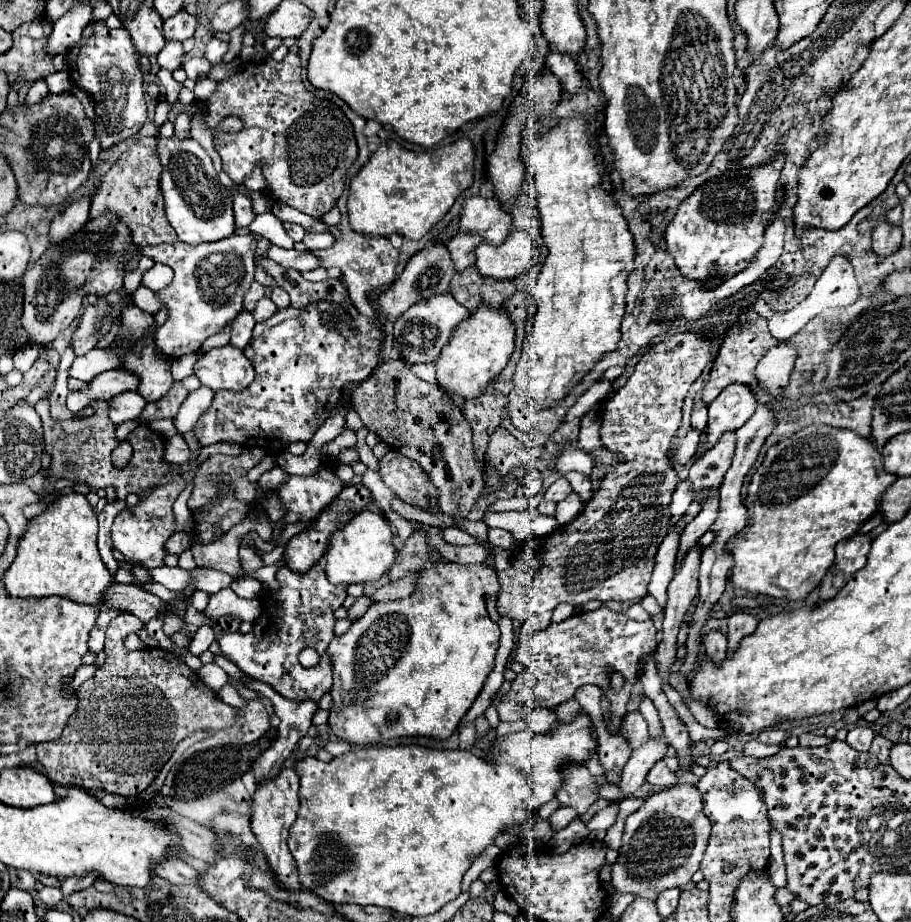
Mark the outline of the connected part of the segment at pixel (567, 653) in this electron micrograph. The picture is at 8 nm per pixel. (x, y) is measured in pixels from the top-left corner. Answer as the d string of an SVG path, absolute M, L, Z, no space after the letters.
M605 606L595 610L595 612L573 614L569 620L565 620L561 624L549 624L545 630L521 634L516 642L514 660L521 662L525 666L525 670L521 674L517 674L517 678L511 682L511 690L497 704L499 720L507 720L507 722L511 722L511 720L525 720L537 708L555 710L561 702L571 700L573 694L575 694L575 688L579 688L581 684L597 684L597 686L601 686L605 690L607 700L611 702L607 728L609 728L611 734L617 734L619 726L621 726L621 720L627 714L627 702L629 702L631 688L623 688L621 692L613 692L611 690L611 674L607 672L607 668L613 668L613 672L619 672L625 678L627 684L633 684L637 680L637 676L639 676L641 660L645 656L653 654L657 650L657 646L659 646L657 630L655 630L651 620L649 622L635 622L635 620L629 620L625 614L613 612L611 608L605 608Z

